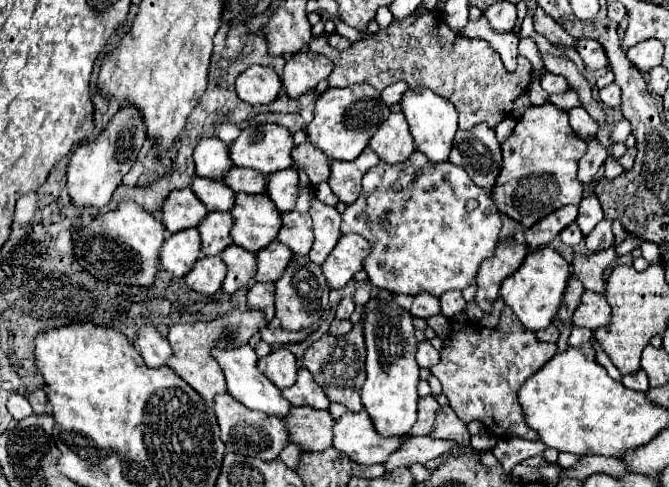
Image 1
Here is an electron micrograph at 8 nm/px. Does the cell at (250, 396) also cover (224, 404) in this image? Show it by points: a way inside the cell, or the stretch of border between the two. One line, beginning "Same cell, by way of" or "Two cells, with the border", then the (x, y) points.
Two cells, with the border (228, 392), (229, 395), (232, 395), (239, 403), (242, 403), (249, 409), (285, 420)

